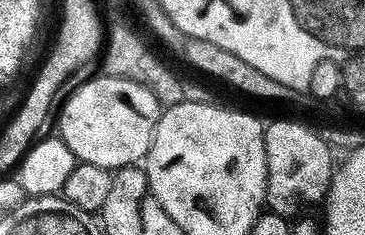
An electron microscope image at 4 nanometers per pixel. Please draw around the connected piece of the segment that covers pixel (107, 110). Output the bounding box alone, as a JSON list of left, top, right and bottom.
[56,75,159,171]

